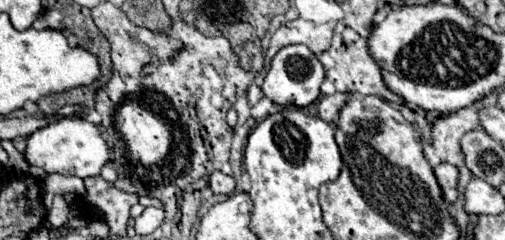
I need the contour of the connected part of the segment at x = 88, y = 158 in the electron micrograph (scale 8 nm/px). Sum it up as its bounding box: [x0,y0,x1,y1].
[24,118,112,178]

